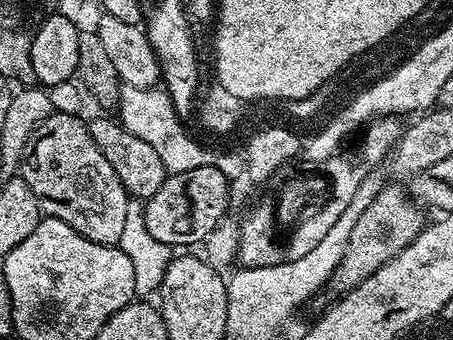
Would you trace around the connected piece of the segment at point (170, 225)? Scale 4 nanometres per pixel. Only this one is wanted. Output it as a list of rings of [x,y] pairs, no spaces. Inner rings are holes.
[[[217,165],[191,167],[191,171],[169,173],[163,187],[144,202],[143,212],[147,231],[159,243],[170,247],[177,245],[200,246],[215,227],[226,220],[229,209],[229,177]]]

